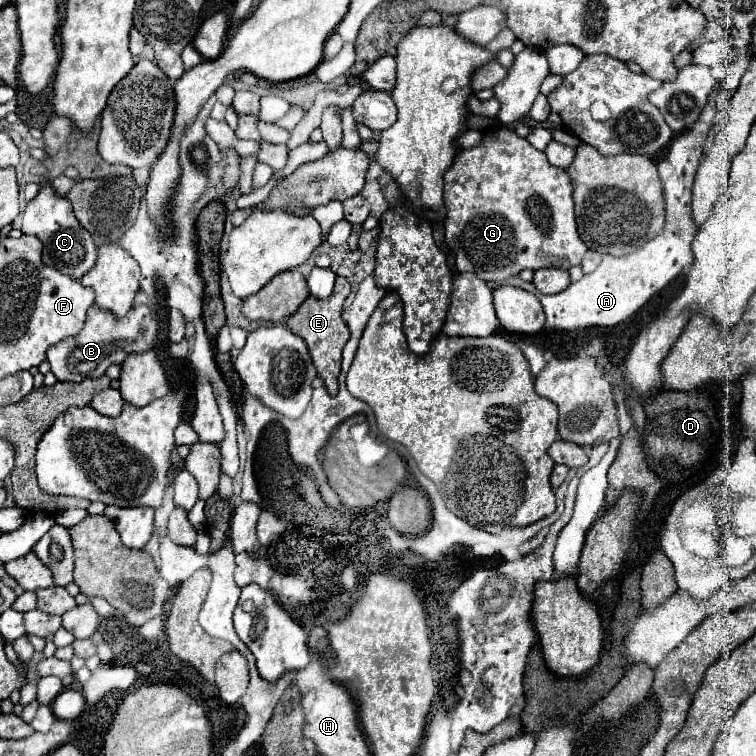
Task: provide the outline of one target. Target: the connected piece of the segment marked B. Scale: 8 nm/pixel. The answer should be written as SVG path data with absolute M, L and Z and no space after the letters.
M146 305L132 307L130 313L124 319L118 319L116 315L110 315L108 311L102 311L98 307L88 309L86 323L82 331L74 337L68 337L60 341L58 345L48 349L48 361L52 365L52 373L58 377L58 381L84 381L90 377L100 377L106 373L108 365L122 363L130 353L144 353L148 351L158 335L158 323L152 315L152 311Z

